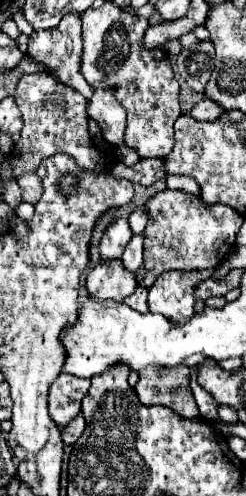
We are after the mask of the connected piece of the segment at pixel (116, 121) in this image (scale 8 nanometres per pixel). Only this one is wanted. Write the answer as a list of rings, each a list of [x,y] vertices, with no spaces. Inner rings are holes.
[[[96,88],[92,100],[88,100],[86,112],[94,118],[102,128],[102,136],[106,142],[122,142],[126,128],[126,112],[120,102],[114,98],[112,90]]]

